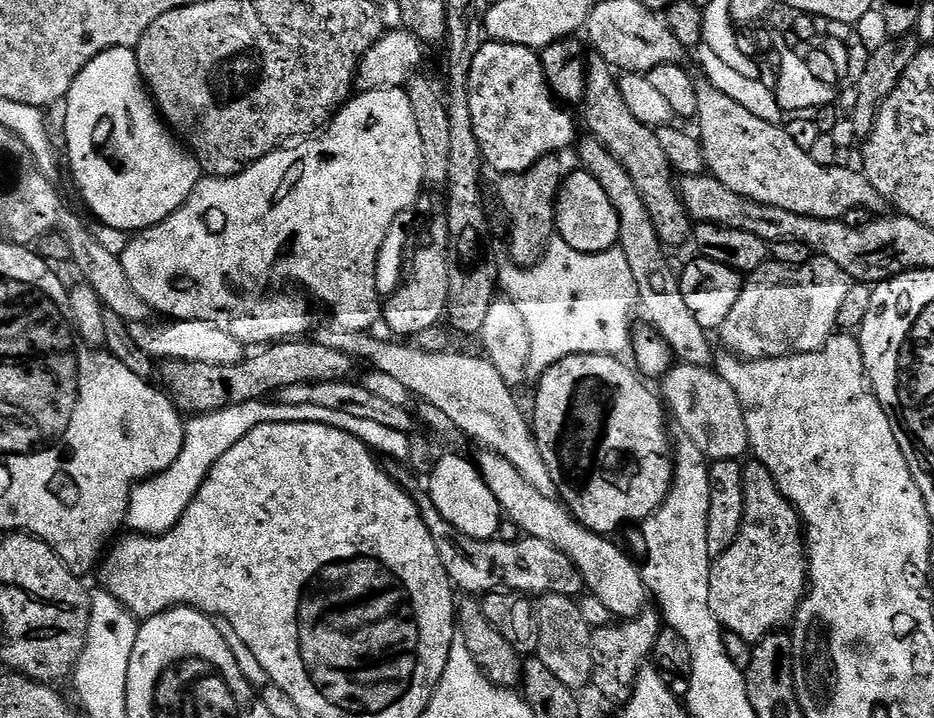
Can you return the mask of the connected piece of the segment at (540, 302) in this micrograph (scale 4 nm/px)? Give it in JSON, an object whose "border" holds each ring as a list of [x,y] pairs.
{"border":[[[553,238],[545,248],[543,255],[536,263],[529,268],[517,268],[515,266],[501,267],[498,272],[498,284],[502,289],[503,295],[518,308],[522,319],[526,322],[526,330],[529,331],[530,356],[527,368],[527,375],[532,378],[539,378],[550,366],[562,362],[562,358],[570,358],[578,354],[598,354],[599,356],[623,357],[624,351],[628,352],[633,345],[634,330],[632,330],[632,315],[635,317],[638,312],[640,299],[638,298],[638,286],[634,286],[634,278],[630,271],[630,265],[626,262],[626,256],[620,252],[619,247],[613,247],[600,253],[580,253],[568,246],[566,242],[559,238]]]}

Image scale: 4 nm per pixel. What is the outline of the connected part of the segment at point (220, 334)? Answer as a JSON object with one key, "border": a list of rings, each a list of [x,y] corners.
{"border":[[[143,320],[137,324],[129,324],[128,329],[134,338],[134,346],[147,356],[157,361],[185,360],[186,362],[206,362],[210,366],[230,366],[245,359],[246,348],[226,330],[219,328],[214,322],[198,322],[197,320],[172,320],[156,324]]]}

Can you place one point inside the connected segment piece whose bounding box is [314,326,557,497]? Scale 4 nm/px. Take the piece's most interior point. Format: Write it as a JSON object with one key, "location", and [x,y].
{"location":[471,392]}

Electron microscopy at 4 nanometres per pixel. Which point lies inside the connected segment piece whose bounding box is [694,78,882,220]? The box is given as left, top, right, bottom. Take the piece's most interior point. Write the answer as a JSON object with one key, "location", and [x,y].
{"location":[758,160]}

